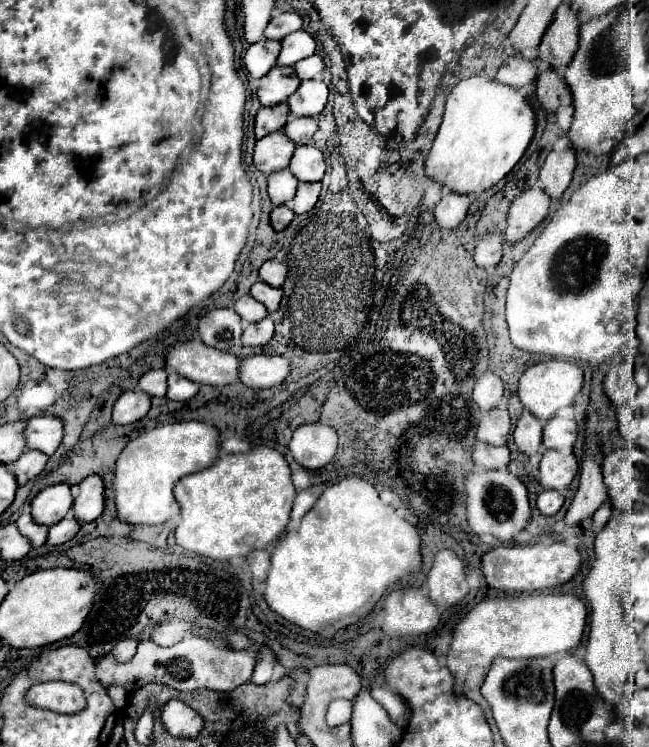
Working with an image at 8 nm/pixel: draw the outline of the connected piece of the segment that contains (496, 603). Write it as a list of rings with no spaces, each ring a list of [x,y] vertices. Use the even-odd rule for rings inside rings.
[[[531,594],[531,596],[527,596],[527,598],[509,598],[509,596],[505,596],[505,598],[485,598],[485,600],[481,600],[477,606],[473,606],[473,608],[453,626],[453,642],[451,642],[449,652],[447,652],[447,668],[455,674],[455,690],[457,690],[457,694],[463,694],[465,698],[475,700],[477,704],[481,704],[481,708],[485,708],[484,713],[487,712],[485,700],[477,700],[477,694],[479,694],[479,688],[481,688],[481,684],[483,684],[483,680],[485,680],[485,674],[487,674],[487,670],[489,670],[489,666],[491,666],[491,660],[493,660],[495,656],[503,656],[503,658],[537,658],[537,656],[551,656],[551,654],[555,654],[555,652],[569,652],[569,650],[573,650],[573,648],[581,642],[583,628],[585,628],[585,620],[587,620],[587,608],[585,608],[585,604],[583,604],[577,596],[571,596],[571,594]]]

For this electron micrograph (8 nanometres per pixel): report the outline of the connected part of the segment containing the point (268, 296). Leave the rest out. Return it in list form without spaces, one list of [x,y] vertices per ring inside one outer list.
[[[255,282],[251,286],[251,292],[249,292],[257,302],[265,304],[265,308],[269,312],[275,312],[279,308],[279,302],[281,302],[281,288],[271,288],[269,284],[265,282]]]

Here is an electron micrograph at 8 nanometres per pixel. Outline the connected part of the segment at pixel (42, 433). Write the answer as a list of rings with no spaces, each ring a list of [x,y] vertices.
[[[33,416],[25,424],[25,448],[51,456],[63,438],[63,424],[55,416]]]

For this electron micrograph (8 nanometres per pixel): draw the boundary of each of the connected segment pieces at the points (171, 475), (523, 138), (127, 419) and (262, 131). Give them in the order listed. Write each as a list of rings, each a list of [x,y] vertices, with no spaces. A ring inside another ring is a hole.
[[[175,422],[157,426],[143,432],[127,444],[115,462],[115,506],[121,522],[141,524],[165,524],[179,514],[179,506],[173,498],[173,486],[181,476],[209,468],[219,458],[219,430],[205,422]],[[165,520],[165,522],[159,522]]]
[[[481,76],[461,80],[447,98],[443,122],[425,158],[425,176],[429,176],[435,182],[441,182],[443,186],[449,186],[457,194],[477,194],[489,190],[499,180],[503,180],[505,174],[509,174],[511,168],[521,160],[533,134],[535,134],[535,112],[525,100],[525,96],[521,96],[515,88],[509,88],[505,84]]]
[[[127,390],[119,396],[113,406],[113,422],[115,424],[133,424],[141,420],[151,408],[151,396],[139,390]]]
[[[277,104],[269,108],[259,108],[255,116],[255,138],[263,138],[271,132],[277,132],[285,126],[289,116],[289,106],[287,104]]]

